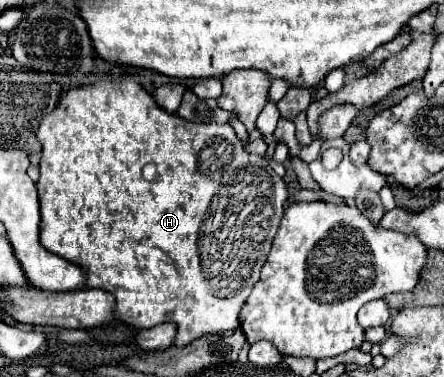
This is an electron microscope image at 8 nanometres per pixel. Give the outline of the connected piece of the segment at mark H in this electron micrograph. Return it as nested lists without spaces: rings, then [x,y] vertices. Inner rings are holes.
[[[105,76],[101,78],[97,84],[93,86],[83,86],[83,88],[77,88],[77,90],[69,90],[59,106],[47,114],[41,124],[39,124],[39,130],[37,130],[37,138],[39,142],[43,144],[43,150],[41,150],[41,176],[37,180],[37,190],[39,190],[39,204],[41,204],[41,224],[39,224],[39,242],[45,250],[49,250],[51,254],[57,254],[61,258],[65,258],[67,262],[83,268],[87,272],[85,276],[85,288],[101,288],[109,294],[115,296],[115,318],[127,326],[133,326],[133,328],[151,328],[151,326],[157,326],[157,324],[163,324],[163,322],[173,322],[177,326],[177,334],[175,334],[175,346],[187,346],[191,340],[197,340],[201,336],[207,336],[207,334],[227,334],[227,332],[235,332],[239,328],[239,312],[241,312],[241,306],[245,304],[245,300],[249,298],[253,286],[257,284],[259,280],[259,272],[261,272],[261,266],[265,264],[267,256],[269,256],[269,250],[271,250],[271,242],[277,234],[277,228],[279,228],[279,220],[283,216],[283,210],[285,210],[285,202],[287,202],[287,184],[269,168],[267,160],[261,158],[261,156],[255,156],[255,154],[249,154],[245,152],[243,144],[239,142],[235,130],[229,126],[229,124],[195,124],[195,122],[185,122],[185,120],[179,120],[179,116],[175,114],[167,114],[163,112],[151,94],[147,94],[143,90],[141,84],[137,84],[133,80],[133,76]]]

